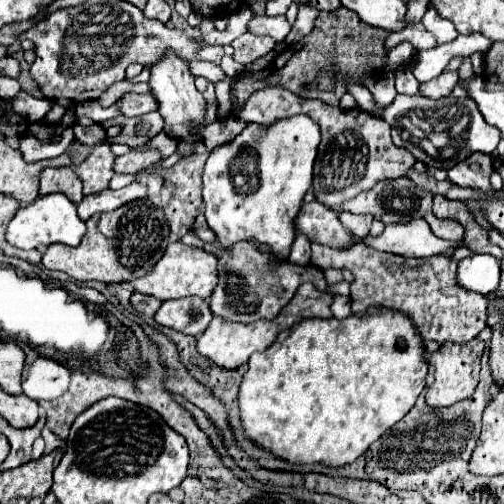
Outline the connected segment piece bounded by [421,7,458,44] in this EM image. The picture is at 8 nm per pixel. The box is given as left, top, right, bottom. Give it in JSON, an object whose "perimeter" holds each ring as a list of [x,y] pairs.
{"perimeter":[[[433,7],[427,10],[421,23],[435,36],[439,44],[448,43],[458,36],[458,32],[453,23],[442,18]]]}

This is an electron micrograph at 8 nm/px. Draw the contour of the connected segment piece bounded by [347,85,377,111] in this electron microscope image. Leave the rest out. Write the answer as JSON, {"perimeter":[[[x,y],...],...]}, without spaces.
{"perimeter":[[[349,85],[347,91],[355,97],[357,105],[359,105],[363,111],[371,111],[373,107],[377,107],[377,103],[375,103],[375,99],[373,99],[373,95],[371,95],[371,91],[369,91],[367,87],[361,87],[361,85]]]}

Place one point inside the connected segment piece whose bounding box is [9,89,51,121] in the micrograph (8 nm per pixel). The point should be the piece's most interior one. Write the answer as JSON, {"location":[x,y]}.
{"location":[34,109]}

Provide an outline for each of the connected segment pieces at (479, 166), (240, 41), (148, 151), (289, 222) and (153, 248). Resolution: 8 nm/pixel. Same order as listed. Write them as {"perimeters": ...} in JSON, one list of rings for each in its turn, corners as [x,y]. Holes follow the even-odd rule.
{"perimeters":[[[[471,153],[447,171],[447,177],[459,187],[473,187],[485,193],[491,191],[489,175],[493,173],[493,159],[487,153]]],[[[245,33],[243,37],[237,37],[233,43],[233,59],[239,61],[241,65],[247,65],[259,57],[263,57],[265,53],[269,53],[275,47],[275,41],[271,37],[263,37],[263,35],[255,35],[255,33]]],[[[145,147],[145,149],[131,149],[127,155],[121,155],[119,161],[115,161],[115,171],[117,173],[137,173],[153,163],[157,163],[161,159],[161,153],[159,149],[151,149],[151,147]]],[[[293,115],[287,119],[277,119],[271,125],[247,123],[247,127],[229,143],[217,145],[205,163],[203,173],[203,201],[205,217],[209,227],[217,233],[221,247],[231,247],[241,239],[255,239],[257,243],[267,243],[271,253],[279,259],[287,259],[291,243],[295,239],[293,219],[301,209],[303,195],[311,187],[313,163],[317,157],[317,147],[321,143],[321,129],[307,115]],[[241,151],[251,151],[249,157],[241,157]]],[[[135,199],[109,213],[93,215],[87,221],[87,233],[79,245],[49,245],[43,255],[43,265],[47,269],[63,271],[77,281],[133,281],[153,269],[153,265],[163,257],[167,243],[169,223],[165,219],[163,209],[153,205],[149,199]]]]}

